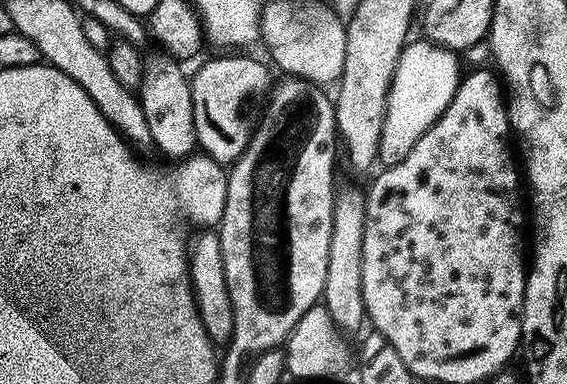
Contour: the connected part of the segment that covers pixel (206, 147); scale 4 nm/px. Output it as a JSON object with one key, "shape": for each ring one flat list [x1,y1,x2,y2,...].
{"shape":[[239,52,228,54,231,54,228,58,209,59,195,75,192,73,189,78,193,96,193,124,197,132,198,149,220,164,235,162,241,156,241,152,245,152,273,85,270,72,257,59,242,58,239,55,242,53]]}

